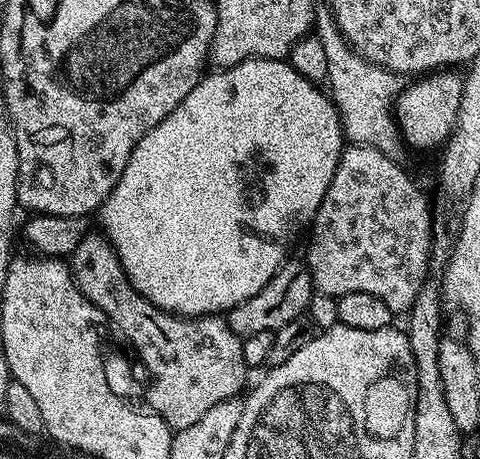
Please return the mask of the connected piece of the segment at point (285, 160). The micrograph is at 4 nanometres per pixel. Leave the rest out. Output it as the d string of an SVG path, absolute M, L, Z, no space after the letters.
M244 60L233 68L222 68L207 73L190 94L158 126L151 128L134 146L134 154L130 154L130 162L126 162L126 170L122 170L122 178L114 186L114 190L104 199L102 215L104 215L103 235L112 243L112 249L124 267L124 273L132 288L142 294L154 306L163 312L173 312L176 316L215 316L226 314L238 302L246 302L246 298L254 298L270 278L285 263L289 255L288 247L296 240L296 235L312 223L318 206L322 206L322 198L326 198L326 190L330 190L330 182L334 178L334 170L338 170L338 162L346 147L344 127L340 121L331 95L323 87L311 84L298 70L282 60Z

